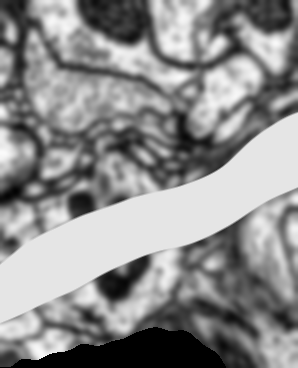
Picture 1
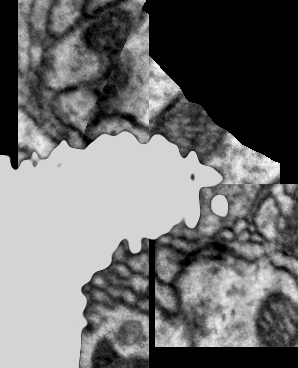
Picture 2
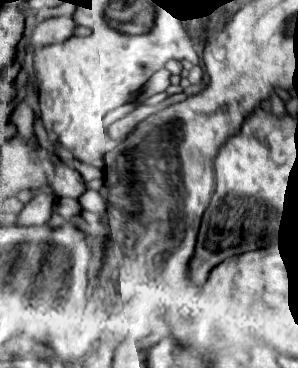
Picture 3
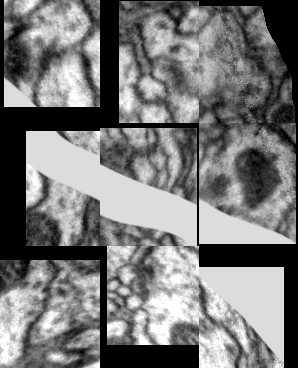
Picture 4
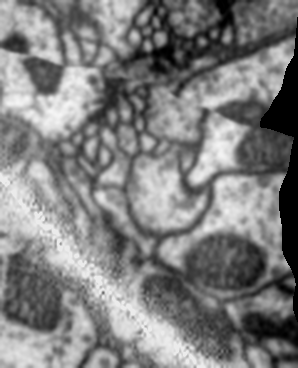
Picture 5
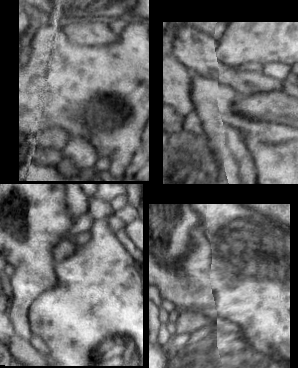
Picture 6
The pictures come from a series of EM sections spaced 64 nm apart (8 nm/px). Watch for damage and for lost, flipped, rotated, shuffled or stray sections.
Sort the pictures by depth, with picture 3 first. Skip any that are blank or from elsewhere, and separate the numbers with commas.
3, 6, 4, 2, 1, 5

